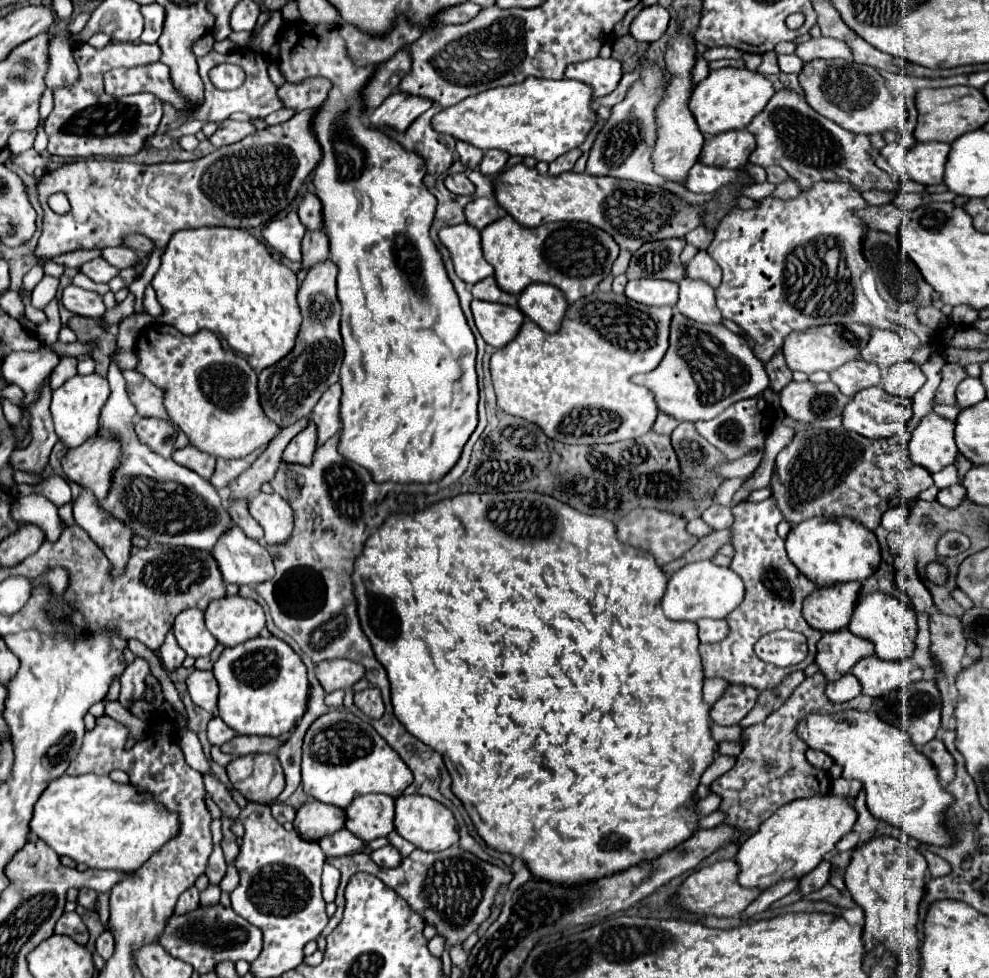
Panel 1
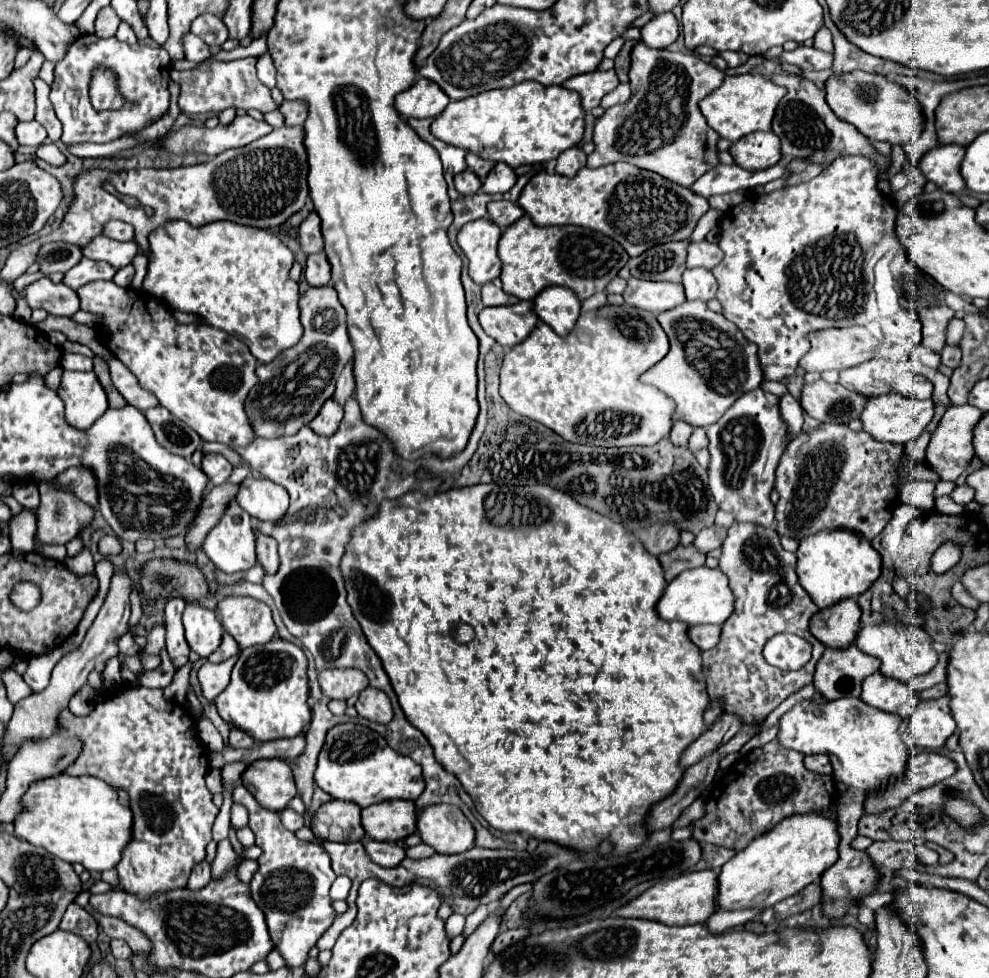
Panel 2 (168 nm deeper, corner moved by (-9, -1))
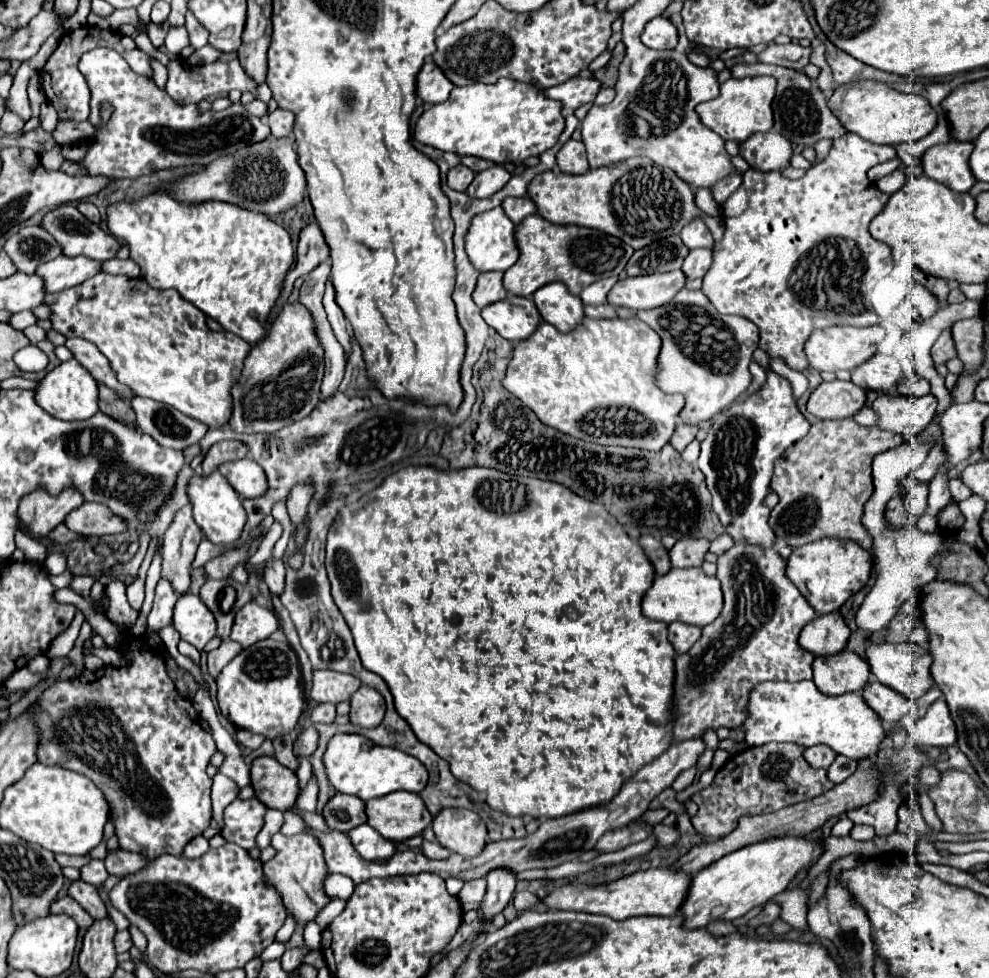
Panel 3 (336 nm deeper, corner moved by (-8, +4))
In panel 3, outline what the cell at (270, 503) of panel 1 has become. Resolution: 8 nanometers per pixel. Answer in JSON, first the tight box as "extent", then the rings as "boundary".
{"extent":[220,458,268,498],"boundary":[[[242,458],[238,462],[224,464],[220,472],[226,476],[226,480],[232,484],[232,488],[238,492],[240,498],[260,498],[268,492],[268,478],[266,472],[254,460]]]}

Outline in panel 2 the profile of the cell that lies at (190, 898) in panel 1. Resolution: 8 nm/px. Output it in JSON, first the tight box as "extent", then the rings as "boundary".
{"extent":[189,859,211,889],"boundary":[[[203,859],[199,865],[195,865],[195,869],[191,871],[191,877],[189,877],[189,889],[201,889],[207,885],[207,881],[211,879],[211,865],[207,859]]]}

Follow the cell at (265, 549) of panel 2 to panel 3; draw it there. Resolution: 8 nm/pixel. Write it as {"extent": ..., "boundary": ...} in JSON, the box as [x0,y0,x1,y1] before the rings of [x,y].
{"extent":[262,558,286,594],"boundary":[[[270,558],[270,560],[264,562],[262,580],[266,582],[266,586],[268,586],[268,590],[272,594],[280,594],[282,592],[282,588],[284,588],[284,574],[286,574],[286,570],[284,570],[282,560]]]}

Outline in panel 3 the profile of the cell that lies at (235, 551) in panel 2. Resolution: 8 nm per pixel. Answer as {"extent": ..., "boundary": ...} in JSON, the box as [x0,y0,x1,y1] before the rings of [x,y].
{"extent":[188,472,248,546],"boundary":[[[214,472],[212,476],[206,476],[206,478],[194,476],[188,486],[188,496],[194,506],[194,520],[202,528],[206,538],[218,546],[236,546],[248,516],[240,496],[234,492],[234,488],[230,488],[228,480],[220,472]]]}

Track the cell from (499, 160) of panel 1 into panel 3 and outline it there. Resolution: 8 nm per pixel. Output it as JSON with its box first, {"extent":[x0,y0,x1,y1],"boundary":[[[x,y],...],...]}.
{"extent":[466,164,510,198],"boundary":[[[494,164],[488,170],[476,174],[476,178],[472,180],[472,184],[468,186],[466,192],[472,198],[488,198],[488,196],[496,194],[500,188],[504,188],[508,180],[510,180],[510,172],[504,166]]]}

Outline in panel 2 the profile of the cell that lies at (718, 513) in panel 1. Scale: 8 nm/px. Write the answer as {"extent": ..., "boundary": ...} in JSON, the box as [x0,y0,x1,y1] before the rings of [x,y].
{"extent":[693,527,725,553],"boundary":[[[709,527],[709,529],[701,529],[697,535],[695,535],[695,541],[693,541],[693,547],[699,549],[701,553],[709,553],[713,549],[719,549],[725,541],[725,529],[721,527]]]}

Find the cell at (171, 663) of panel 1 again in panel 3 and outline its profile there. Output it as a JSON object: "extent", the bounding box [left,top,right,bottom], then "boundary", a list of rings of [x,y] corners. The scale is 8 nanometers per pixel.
{"extent":[162,506,202,596],"boundary":[[[184,506],[176,512],[174,522],[164,534],[164,562],[162,578],[182,596],[190,588],[190,566],[196,556],[196,548],[202,542],[202,530],[194,522],[192,506]]]}

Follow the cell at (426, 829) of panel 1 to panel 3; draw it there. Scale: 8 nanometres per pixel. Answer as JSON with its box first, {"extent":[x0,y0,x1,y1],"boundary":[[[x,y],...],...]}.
{"extent":[432,808,488,856],"boundary":[[[466,808],[440,810],[434,816],[432,830],[444,848],[462,856],[476,856],[488,840],[482,818]]]}

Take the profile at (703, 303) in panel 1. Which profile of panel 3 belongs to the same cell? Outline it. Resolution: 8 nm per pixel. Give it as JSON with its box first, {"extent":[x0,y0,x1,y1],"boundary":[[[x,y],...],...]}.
{"extent":[682,248,712,280],"boundary":[[[698,248],[698,250],[692,250],[684,264],[682,264],[682,272],[686,276],[686,280],[696,280],[696,278],[702,278],[710,264],[712,264],[712,256],[710,256],[712,250],[704,250],[704,248]]]}

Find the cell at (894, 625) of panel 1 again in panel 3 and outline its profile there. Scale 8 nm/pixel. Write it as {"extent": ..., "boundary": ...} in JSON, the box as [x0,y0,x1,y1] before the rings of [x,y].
{"extent":[866,642,934,700],"boundary":[[[866,642],[866,658],[870,662],[870,670],[878,682],[890,686],[892,690],[918,700],[934,682],[930,676],[932,656],[928,650],[916,646],[914,642],[890,644],[890,642]]]}

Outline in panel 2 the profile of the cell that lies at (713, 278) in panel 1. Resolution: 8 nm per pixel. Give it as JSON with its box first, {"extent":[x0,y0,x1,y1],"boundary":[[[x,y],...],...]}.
{"extent":[687,241,723,269],"boundary":[[[689,241],[689,255],[687,255],[687,267],[705,267],[705,269],[713,269],[719,261],[723,259],[721,249],[715,243],[709,241]]]}

